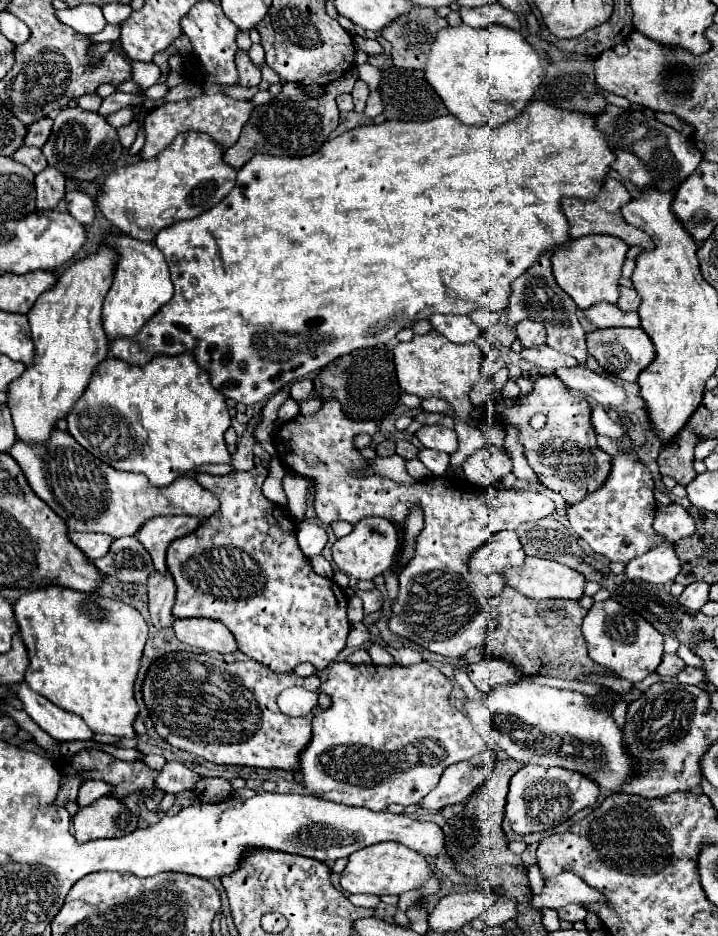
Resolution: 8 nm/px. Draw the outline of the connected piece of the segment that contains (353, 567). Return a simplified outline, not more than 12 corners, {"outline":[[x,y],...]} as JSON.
{"outline":[[368,517],[332,545],[340,571],[374,579],[392,563],[396,525]]}

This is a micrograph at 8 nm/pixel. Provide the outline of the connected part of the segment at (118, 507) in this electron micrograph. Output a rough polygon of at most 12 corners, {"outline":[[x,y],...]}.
{"outline":[[56,429],[10,449],[68,523],[112,539],[160,515],[212,517],[194,477],[156,489]]}

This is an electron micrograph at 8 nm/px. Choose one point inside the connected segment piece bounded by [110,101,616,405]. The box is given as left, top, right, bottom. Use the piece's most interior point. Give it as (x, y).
(309, 258)

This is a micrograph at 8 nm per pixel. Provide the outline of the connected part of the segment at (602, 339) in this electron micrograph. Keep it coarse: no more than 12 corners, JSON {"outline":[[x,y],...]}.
{"outline":[[596,329],[588,353],[606,373],[636,381],[654,359],[648,333]]}

